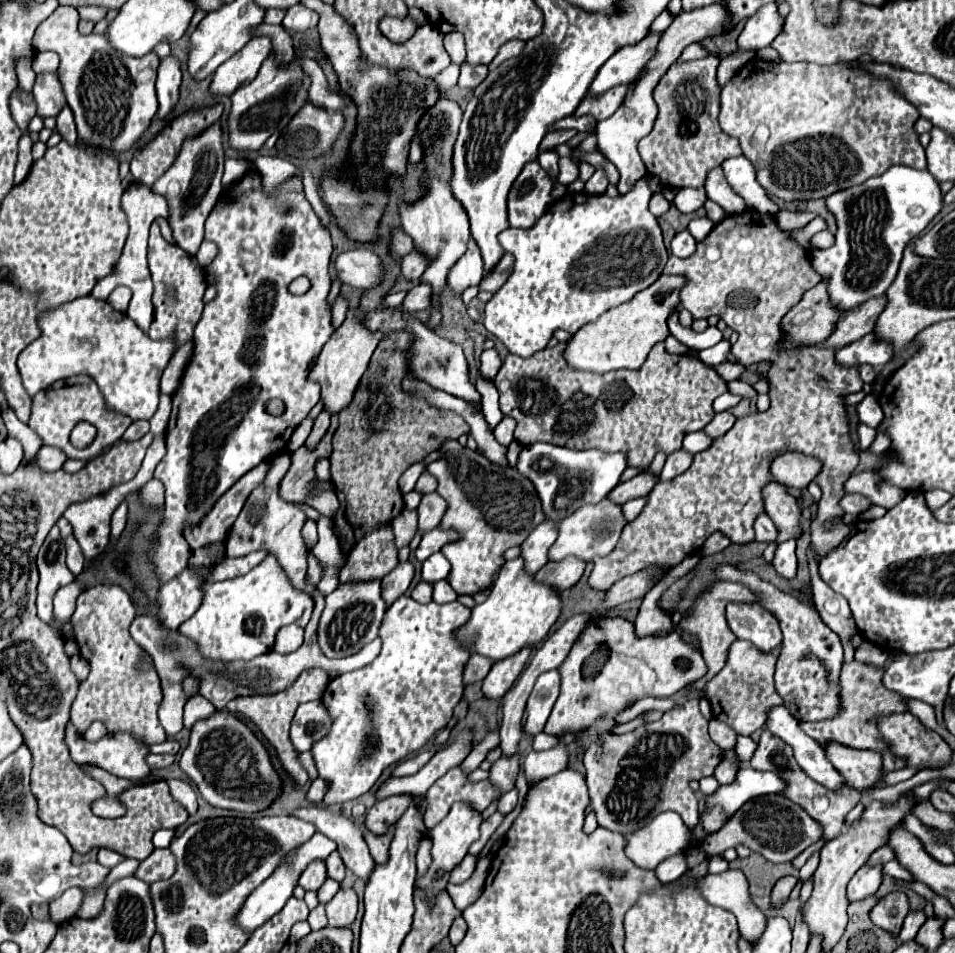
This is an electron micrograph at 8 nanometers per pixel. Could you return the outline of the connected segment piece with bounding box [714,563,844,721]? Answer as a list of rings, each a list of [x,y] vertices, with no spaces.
[[[720,563],[714,567],[714,575],[720,581],[732,581],[746,585],[758,599],[766,611],[770,611],[782,629],[784,641],[776,663],[776,691],[784,699],[784,707],[798,721],[822,721],[832,719],[842,713],[842,687],[840,687],[840,671],[844,663],[844,651],[840,637],[820,619],[820,615],[802,605],[790,593],[780,591],[772,583],[758,577],[754,571],[744,571],[738,565]]]

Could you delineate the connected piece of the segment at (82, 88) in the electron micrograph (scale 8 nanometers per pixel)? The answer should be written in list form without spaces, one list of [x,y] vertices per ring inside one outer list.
[[[58,5],[38,27],[34,47],[40,51],[52,49],[60,55],[58,79],[74,113],[78,139],[100,151],[124,153],[138,143],[158,111],[154,83],[160,61],[154,53],[140,59],[122,55],[106,43],[104,35],[80,35],[74,19],[78,19],[74,7]]]

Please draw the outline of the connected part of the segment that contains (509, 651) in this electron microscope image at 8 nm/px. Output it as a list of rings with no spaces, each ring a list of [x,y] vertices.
[[[516,557],[502,565],[492,593],[484,603],[472,609],[470,619],[456,629],[454,637],[470,653],[478,653],[482,657],[488,657],[490,661],[502,661],[506,657],[516,655],[522,647],[532,647],[542,641],[558,619],[558,615],[558,593],[544,583],[536,583],[532,575],[526,575],[522,559]]]

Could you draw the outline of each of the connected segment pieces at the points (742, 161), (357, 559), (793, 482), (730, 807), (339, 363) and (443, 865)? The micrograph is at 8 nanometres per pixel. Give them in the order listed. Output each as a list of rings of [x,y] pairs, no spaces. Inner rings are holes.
[[[744,155],[726,159],[722,163],[722,169],[728,185],[732,187],[734,193],[738,193],[746,201],[748,209],[768,215],[776,215],[780,211],[780,207],[766,195],[762,185],[756,181],[756,171]]]
[[[380,527],[352,547],[338,579],[342,585],[350,581],[384,579],[398,565],[396,555],[392,527]]]
[[[796,451],[780,453],[770,463],[770,473],[774,475],[774,479],[778,479],[788,487],[798,487],[798,489],[806,487],[816,477],[818,471],[820,463],[814,457],[806,457],[804,453]]]
[[[742,767],[736,779],[728,785],[720,785],[712,795],[704,797],[706,809],[720,807],[722,813],[734,815],[748,799],[768,793],[782,793],[782,779],[770,771],[754,771],[752,767]]]
[[[358,307],[350,309],[346,315],[346,321],[334,331],[334,335],[328,339],[328,343],[322,347],[312,371],[310,379],[316,381],[322,387],[322,405],[324,411],[330,415],[338,415],[342,409],[346,409],[354,397],[354,391],[358,387],[358,381],[362,373],[368,367],[368,361],[378,345],[378,339],[370,339],[370,333],[362,323],[354,323],[354,315],[358,315]]]
[[[454,803],[450,809],[450,815],[446,815],[430,833],[432,833],[432,865],[430,871],[426,873],[426,879],[418,879],[416,883],[420,887],[426,887],[428,891],[440,891],[446,887],[448,883],[448,875],[450,871],[464,859],[464,855],[468,853],[468,847],[480,837],[478,829],[482,823],[482,813],[478,813],[470,803]]]

